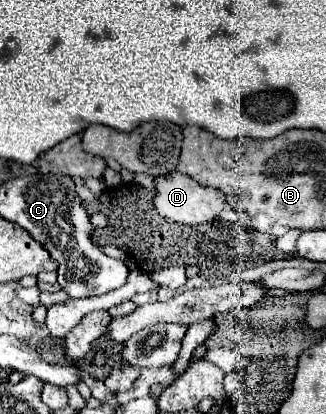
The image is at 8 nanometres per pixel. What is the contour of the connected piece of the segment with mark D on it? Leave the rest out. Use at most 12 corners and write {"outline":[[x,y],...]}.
{"outline":[[181,172],[155,178],[155,210],[179,224],[215,220],[227,208],[215,188]]}

